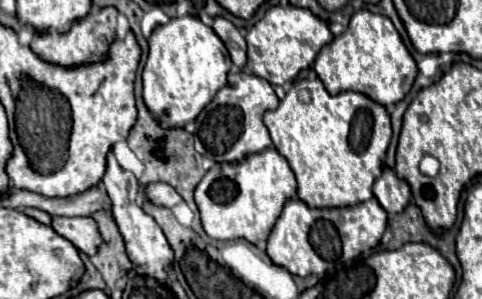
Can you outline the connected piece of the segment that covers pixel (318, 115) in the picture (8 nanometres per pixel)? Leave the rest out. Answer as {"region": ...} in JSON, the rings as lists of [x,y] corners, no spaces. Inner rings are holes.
{"region":[[[298,80],[276,110],[264,114],[274,148],[288,160],[298,180],[298,198],[310,208],[354,206],[372,198],[372,184],[382,172],[392,138],[390,114],[362,92],[328,94],[322,80]],[[308,88],[312,102],[302,104],[298,90]]]}

